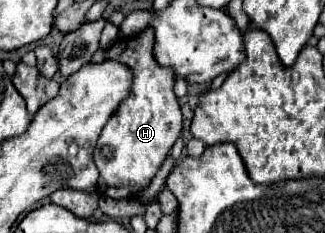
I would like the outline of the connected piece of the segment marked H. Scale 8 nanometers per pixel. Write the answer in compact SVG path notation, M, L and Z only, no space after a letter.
M147 28L137 36L119 38L107 52L109 60L117 60L133 70L131 94L109 118L95 146L95 164L99 168L97 188L111 198L127 198L131 194L139 194L157 174L175 140L181 136L181 108L173 92L177 76L173 68L157 64L153 56L153 36L155 32Z

